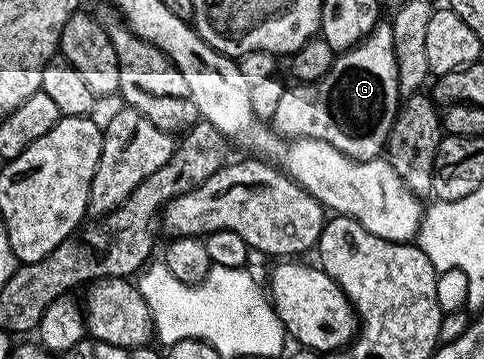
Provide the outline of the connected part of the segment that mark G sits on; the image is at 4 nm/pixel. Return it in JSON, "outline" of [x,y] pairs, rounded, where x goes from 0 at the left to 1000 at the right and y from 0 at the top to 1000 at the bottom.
{"outline":[[[791,56],[740,128],[731,128],[727,139],[707,142],[663,223],[595,237],[581,279],[574,281],[570,318],[556,340],[568,370],[583,373],[591,387],[671,390],[671,401],[688,401],[696,423],[709,423],[733,451],[752,451],[781,440],[798,421],[804,368],[824,318],[826,292],[820,162],[812,156],[812,89],[806,58]]]}

